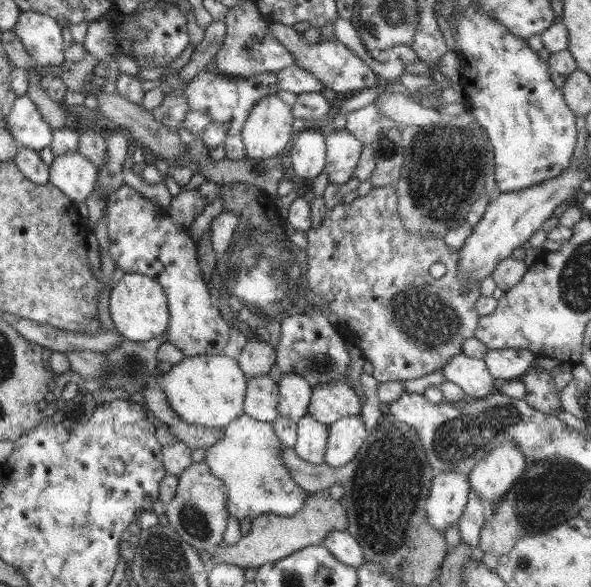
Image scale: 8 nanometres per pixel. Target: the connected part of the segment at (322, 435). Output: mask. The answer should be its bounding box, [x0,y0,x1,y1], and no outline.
[294,412,329,464]

